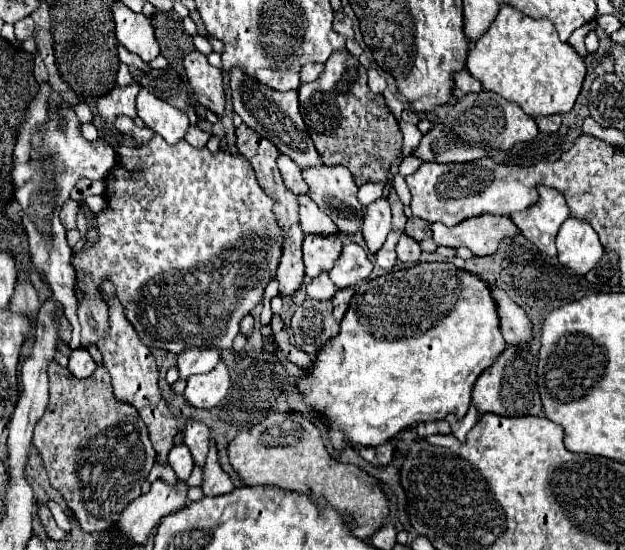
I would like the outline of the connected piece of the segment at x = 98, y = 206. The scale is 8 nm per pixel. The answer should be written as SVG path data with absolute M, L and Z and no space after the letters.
M88 196L88 198L86 198L86 204L90 206L90 210L92 210L94 214L100 214L100 212L104 212L104 210L108 208L108 202L106 202L104 196Z

